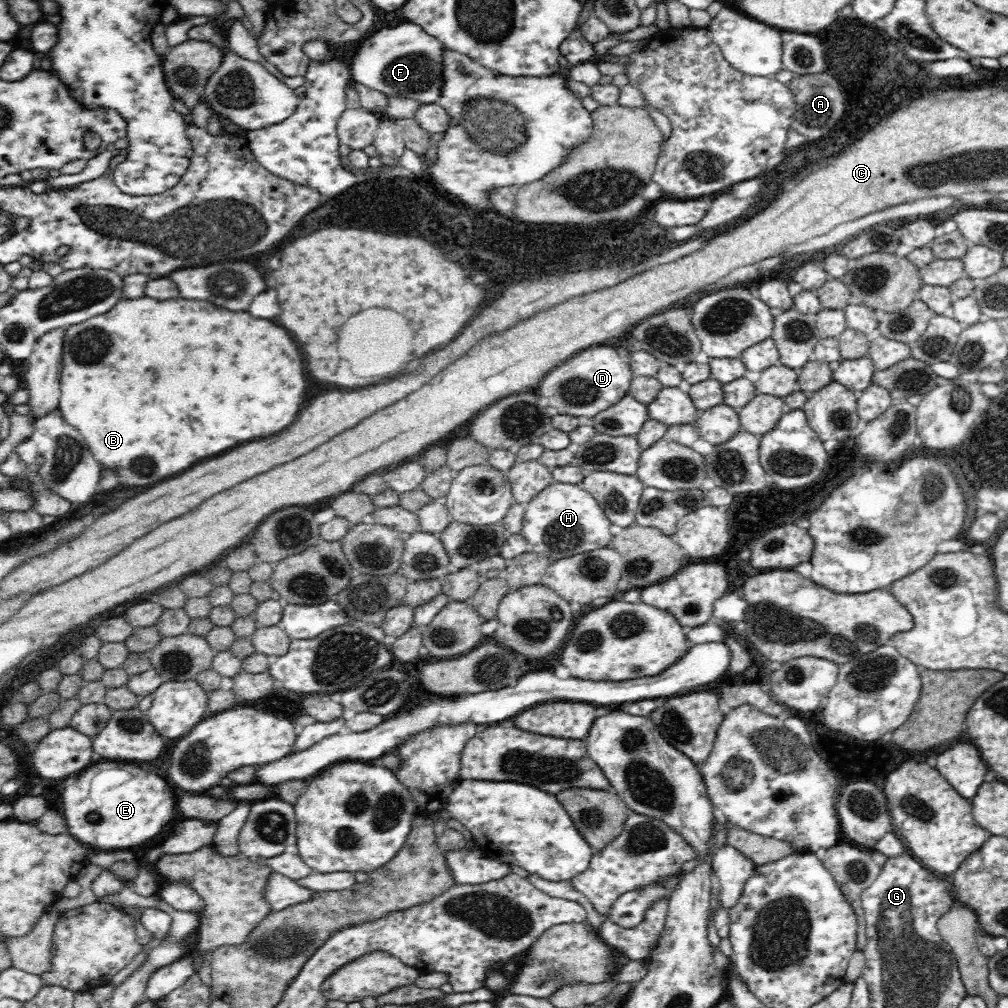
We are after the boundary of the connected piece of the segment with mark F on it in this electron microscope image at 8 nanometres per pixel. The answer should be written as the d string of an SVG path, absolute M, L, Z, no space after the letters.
M417 24L384 28L366 38L352 56L353 84L362 84L389 97L410 97L423 103L436 103L442 88L443 45Z

